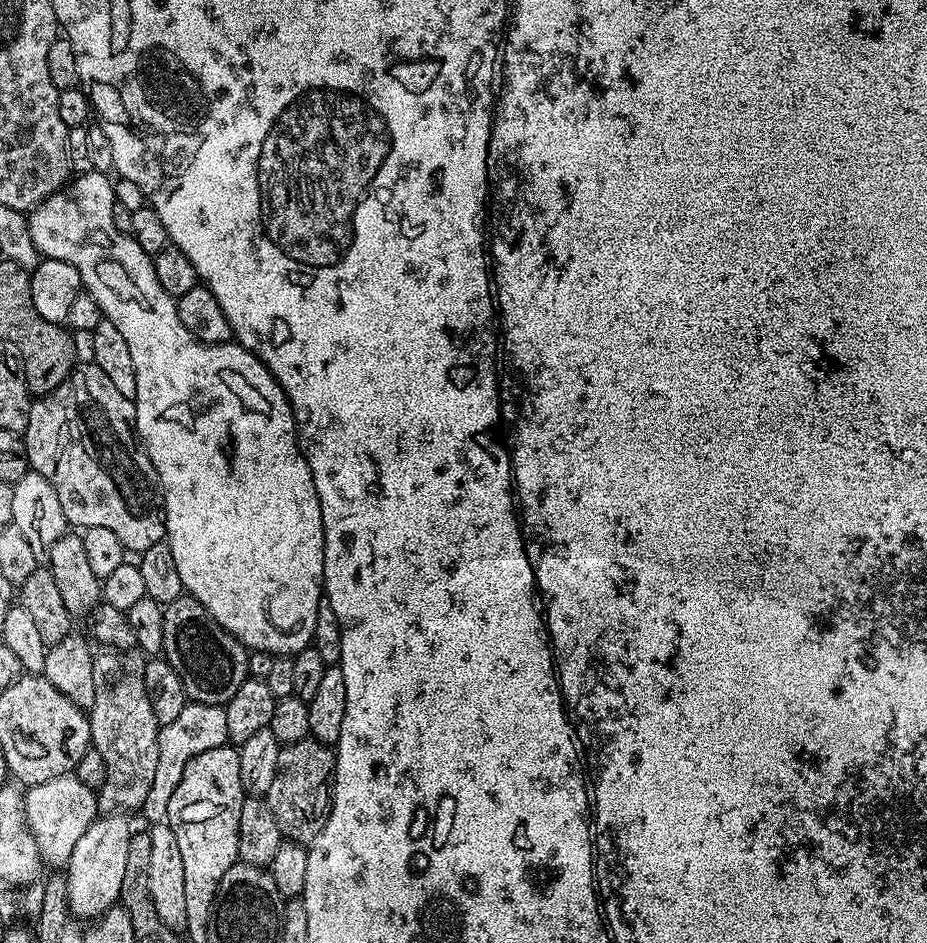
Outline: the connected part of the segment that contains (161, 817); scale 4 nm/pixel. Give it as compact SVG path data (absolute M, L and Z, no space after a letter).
M185 703L182 714L178 714L174 722L161 727L158 734L158 766L154 769L154 782L150 785L150 794L146 794L142 809L142 815L148 819L149 825L167 821L170 794L174 794L174 786L178 786L184 767L198 754L211 748L223 748L228 743L226 714L219 704Z

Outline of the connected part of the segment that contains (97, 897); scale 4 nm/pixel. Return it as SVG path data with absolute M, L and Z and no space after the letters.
M100 814L82 834L74 854L70 854L66 865L68 877L68 905L78 918L101 916L119 901L122 878L126 875L126 858L130 854L130 838L134 831L124 814Z

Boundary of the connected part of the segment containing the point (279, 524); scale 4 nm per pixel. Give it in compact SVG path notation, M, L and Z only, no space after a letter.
M82 172L68 183L48 196L37 208L27 213L30 226L30 238L34 238L34 246L41 257L50 260L70 262L80 275L83 291L88 292L94 302L104 312L104 319L114 322L114 327L122 334L122 339L130 349L130 359L134 361L134 378L136 379L136 434L140 443L148 453L150 462L156 471L162 493L162 507L166 525L166 539L174 554L174 562L178 565L178 574L182 577L185 593L192 596L231 636L238 638L245 648L254 652L269 652L273 658L286 656L292 658L303 648L309 647L314 634L314 622L318 618L318 606L324 596L324 527L322 526L322 506L318 502L318 490L314 488L316 481L312 477L310 466L300 452L300 441L296 439L296 419L292 413L292 402L282 390L282 386L272 377L272 371L263 364L259 355L246 350L242 345L229 342L226 344L204 344L186 326L182 326L182 318L178 318L178 310L173 296L162 290L162 282L158 282L158 274L154 274L152 257L134 242L132 235L120 232L112 217L116 205L116 189L113 181L103 172Z

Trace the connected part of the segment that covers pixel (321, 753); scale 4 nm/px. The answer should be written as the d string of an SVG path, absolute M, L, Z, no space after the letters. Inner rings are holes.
M305 738L286 744L278 754L278 770L274 774L274 782L270 782L270 790L266 797L270 810L274 810L274 819L278 821L278 830L285 841L310 846L322 834L322 826L328 821L330 811L330 785L336 774L336 754L329 745L321 740Z

